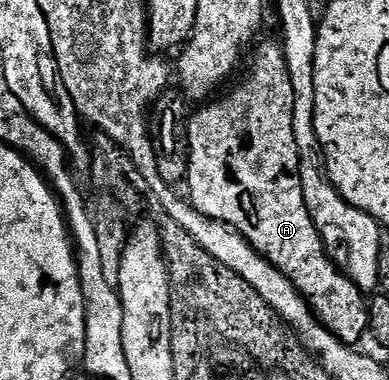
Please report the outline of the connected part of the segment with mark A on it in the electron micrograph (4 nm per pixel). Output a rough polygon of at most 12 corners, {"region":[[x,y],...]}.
{"region":[[284,49],[191,113],[186,196],[356,346],[369,301],[302,198]]}

